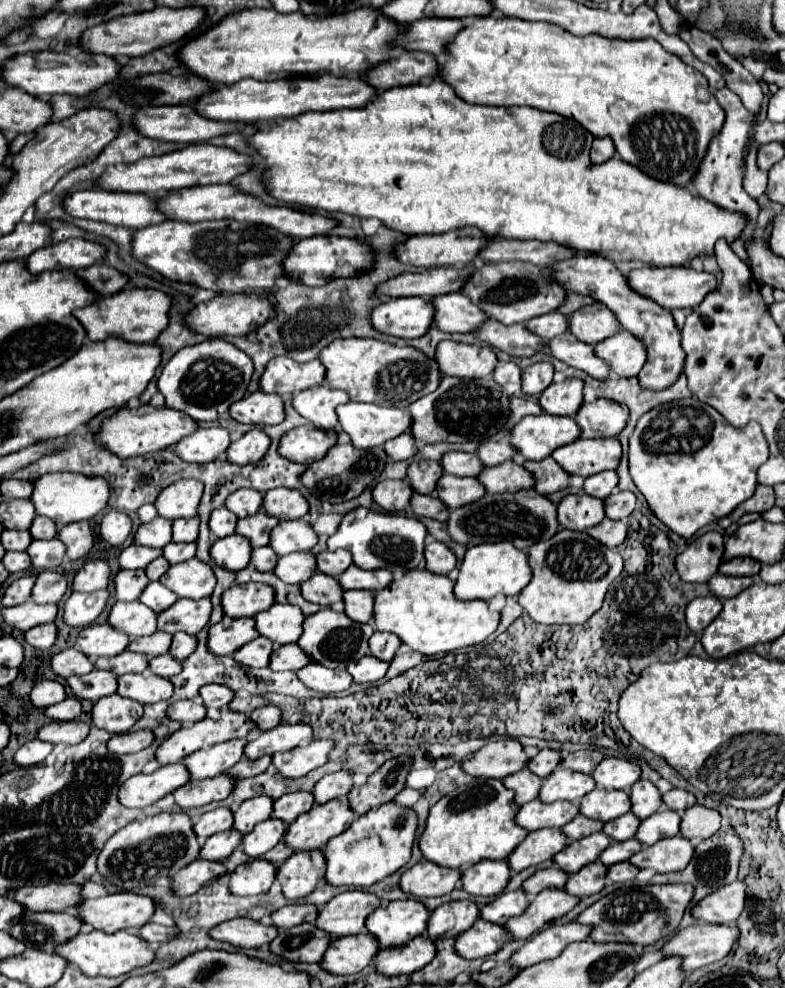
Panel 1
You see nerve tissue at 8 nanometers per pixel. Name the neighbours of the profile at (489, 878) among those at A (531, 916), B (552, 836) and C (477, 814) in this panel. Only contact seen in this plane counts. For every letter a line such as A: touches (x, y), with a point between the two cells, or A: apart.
A: apart
B: touches (509, 866)
C: touches (483, 860)

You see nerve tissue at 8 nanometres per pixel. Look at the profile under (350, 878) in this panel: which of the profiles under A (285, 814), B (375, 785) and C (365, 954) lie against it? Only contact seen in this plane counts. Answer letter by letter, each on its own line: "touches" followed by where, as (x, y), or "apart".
A: apart
B: touches (376, 807)
C: apart

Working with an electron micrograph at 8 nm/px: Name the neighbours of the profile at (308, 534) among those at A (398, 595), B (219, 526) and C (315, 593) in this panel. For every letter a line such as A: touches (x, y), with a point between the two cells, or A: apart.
A: apart
B: apart
C: apart

